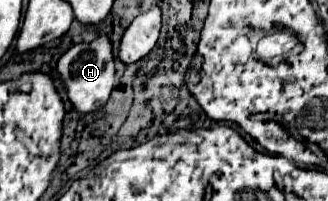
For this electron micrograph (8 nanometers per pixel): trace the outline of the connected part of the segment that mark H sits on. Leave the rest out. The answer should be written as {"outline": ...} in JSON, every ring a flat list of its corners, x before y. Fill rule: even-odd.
{"outline":[[100,36,92,44,76,44,58,60,58,80,62,82,68,100,72,102,72,108,78,114,90,114,98,108,102,108,114,88,114,56,112,56,112,44,108,38]]}

